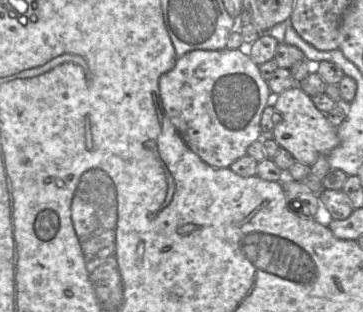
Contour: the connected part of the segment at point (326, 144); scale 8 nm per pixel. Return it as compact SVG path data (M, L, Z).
M299 85L274 96L272 101L281 116L280 121L274 125L272 137L281 147L289 151L296 161L311 166L320 157L328 156L339 145L337 128L329 123L325 114L316 108L311 97Z

